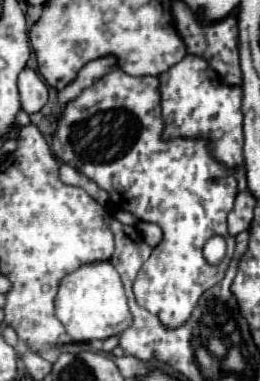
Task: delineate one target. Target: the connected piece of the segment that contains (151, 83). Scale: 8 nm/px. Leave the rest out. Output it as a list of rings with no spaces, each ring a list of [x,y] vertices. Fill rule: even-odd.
[[[119,66],[109,70],[91,88],[67,104],[65,112],[57,120],[57,134],[53,136],[53,152],[59,160],[75,166],[89,176],[99,188],[103,188],[111,202],[137,216],[143,222],[153,222],[163,230],[163,240],[153,248],[149,260],[141,266],[133,292],[145,310],[155,314],[169,330],[183,326],[199,304],[199,298],[223,280],[229,260],[235,252],[235,238],[227,232],[227,214],[235,206],[237,180],[235,170],[221,164],[209,150],[207,138],[163,138],[165,122],[161,118],[161,92],[157,76],[133,78]],[[211,236],[223,236],[227,242],[227,254],[219,264],[209,264],[203,256],[203,246]]]

